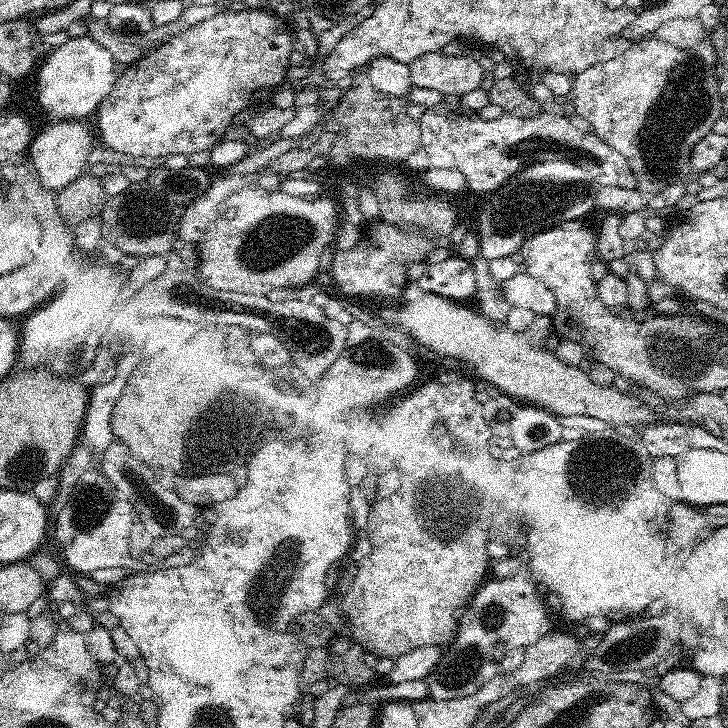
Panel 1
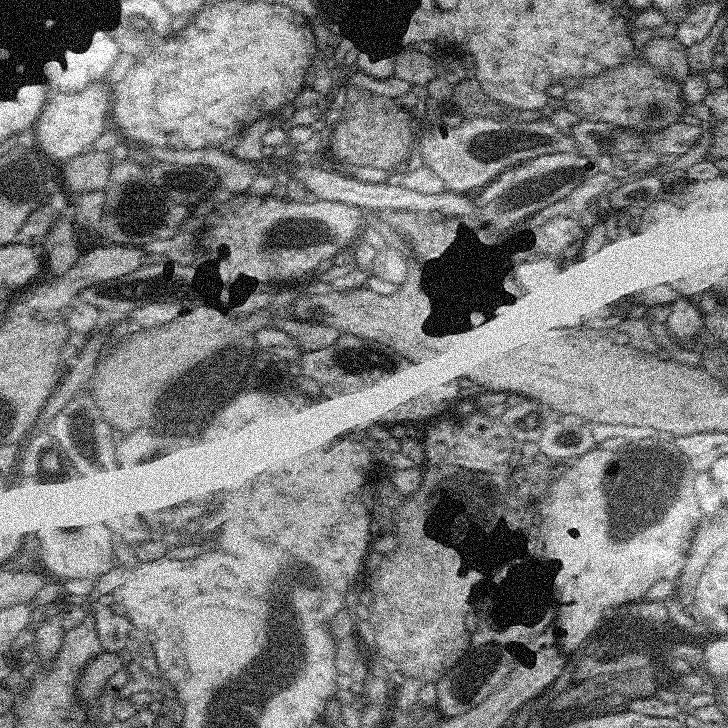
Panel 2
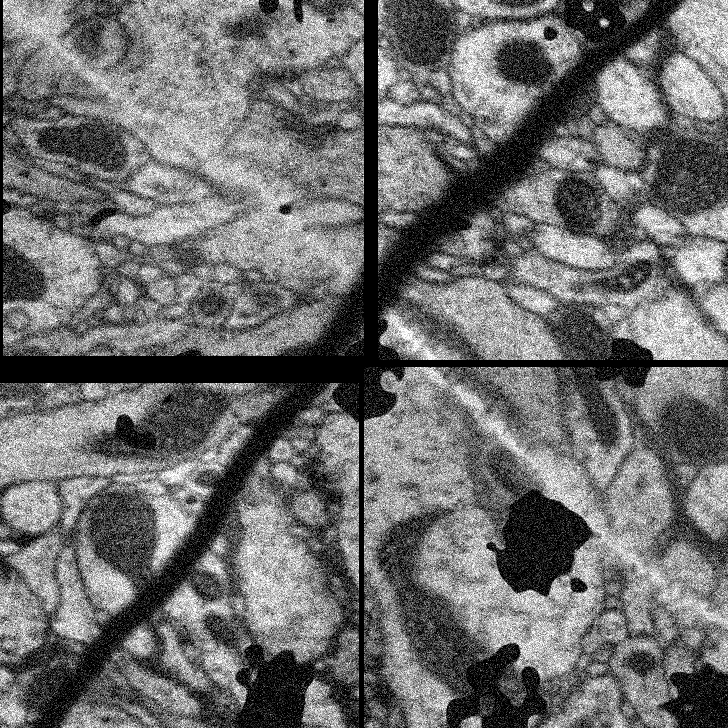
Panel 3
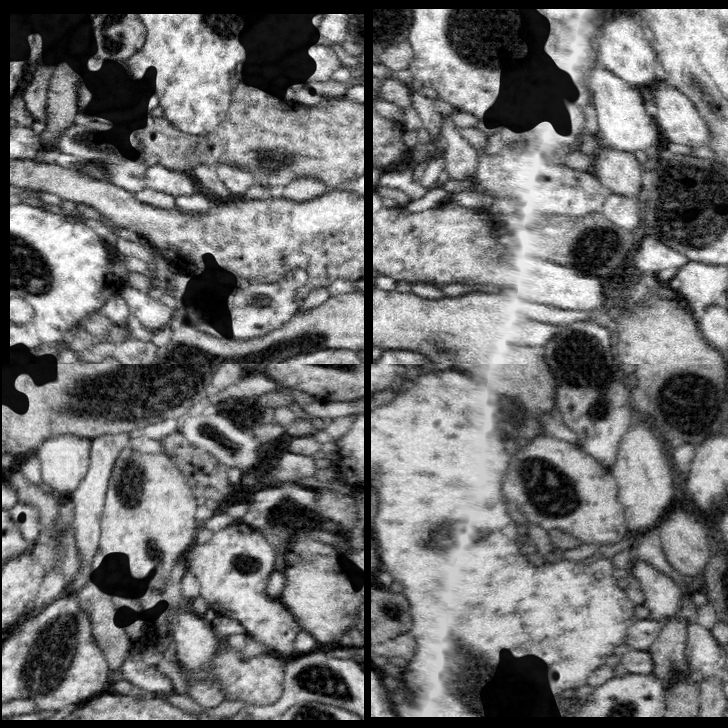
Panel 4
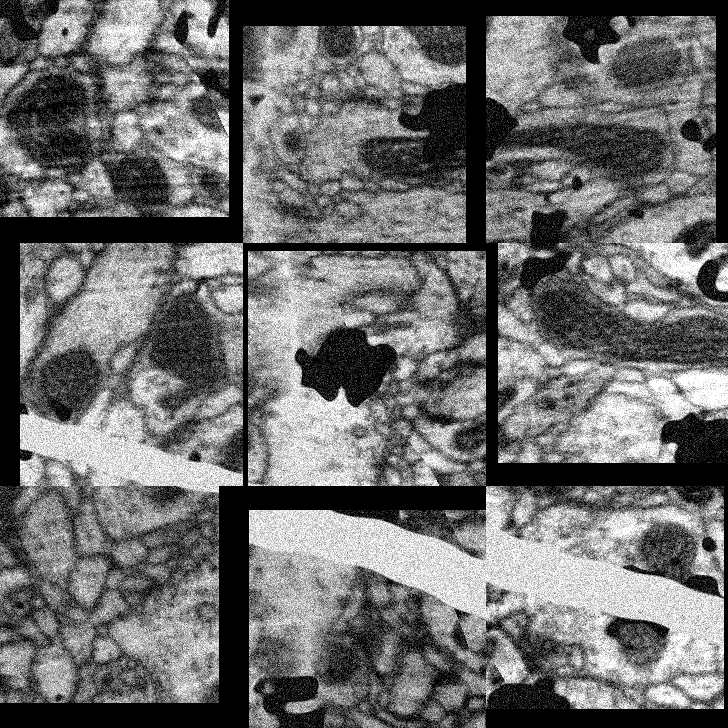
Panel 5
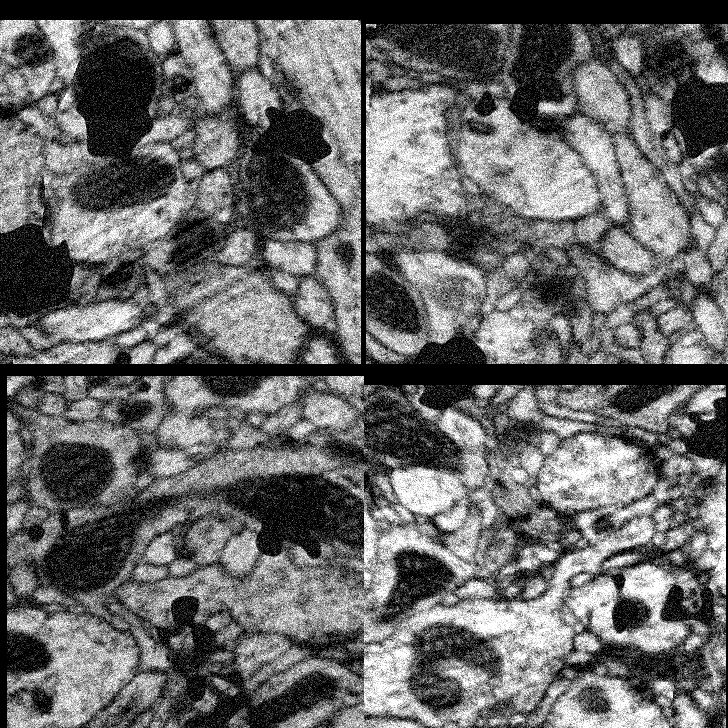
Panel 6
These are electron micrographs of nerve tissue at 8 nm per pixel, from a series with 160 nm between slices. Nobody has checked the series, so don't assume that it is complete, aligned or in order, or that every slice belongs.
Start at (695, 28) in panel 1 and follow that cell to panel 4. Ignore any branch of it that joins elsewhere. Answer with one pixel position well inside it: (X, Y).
(64, 86)

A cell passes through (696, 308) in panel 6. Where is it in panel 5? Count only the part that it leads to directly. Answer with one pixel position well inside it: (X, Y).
(13, 663)

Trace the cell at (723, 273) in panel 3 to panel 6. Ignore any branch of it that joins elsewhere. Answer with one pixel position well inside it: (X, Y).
(296, 258)

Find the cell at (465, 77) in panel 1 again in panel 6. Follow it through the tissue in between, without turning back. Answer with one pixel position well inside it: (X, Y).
(322, 409)

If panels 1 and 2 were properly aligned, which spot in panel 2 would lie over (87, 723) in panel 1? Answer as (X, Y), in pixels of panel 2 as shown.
(97, 712)

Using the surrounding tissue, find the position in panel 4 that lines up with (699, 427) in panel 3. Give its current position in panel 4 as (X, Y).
(703, 418)

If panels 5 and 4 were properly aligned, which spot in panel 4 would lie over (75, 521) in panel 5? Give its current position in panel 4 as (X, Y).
(637, 516)

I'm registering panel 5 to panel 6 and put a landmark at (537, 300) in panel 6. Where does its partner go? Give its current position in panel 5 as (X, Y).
(179, 609)

